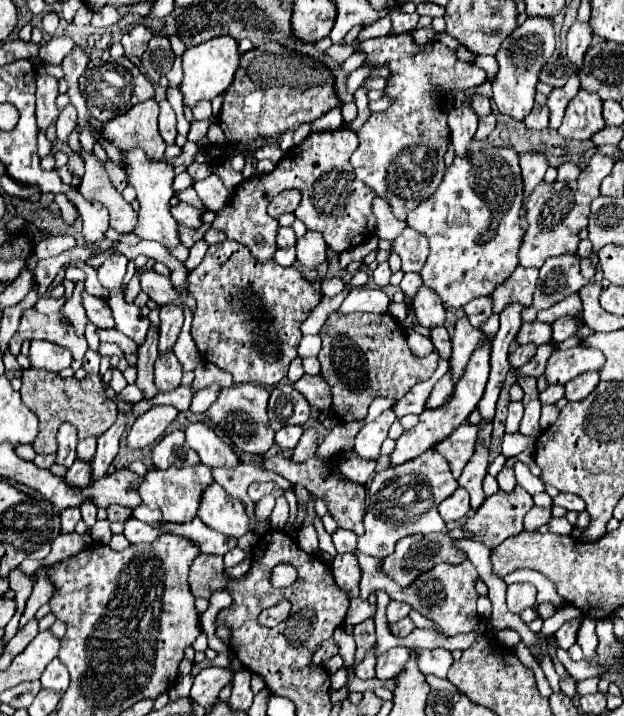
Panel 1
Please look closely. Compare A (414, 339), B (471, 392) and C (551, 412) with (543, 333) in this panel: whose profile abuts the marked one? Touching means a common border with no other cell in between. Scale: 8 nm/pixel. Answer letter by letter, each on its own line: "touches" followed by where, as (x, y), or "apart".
A: apart
B: apart
C: apart

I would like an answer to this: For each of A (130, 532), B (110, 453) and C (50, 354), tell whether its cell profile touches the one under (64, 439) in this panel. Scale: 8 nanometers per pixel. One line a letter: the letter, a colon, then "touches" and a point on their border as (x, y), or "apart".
A: apart
B: apart
C: apart

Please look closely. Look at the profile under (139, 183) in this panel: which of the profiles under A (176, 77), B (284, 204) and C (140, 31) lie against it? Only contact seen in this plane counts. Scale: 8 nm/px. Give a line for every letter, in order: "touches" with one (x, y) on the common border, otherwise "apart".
A: apart
B: apart
C: apart

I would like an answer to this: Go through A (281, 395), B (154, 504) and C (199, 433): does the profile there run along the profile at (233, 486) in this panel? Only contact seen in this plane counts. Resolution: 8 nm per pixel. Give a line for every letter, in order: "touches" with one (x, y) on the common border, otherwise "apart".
A: apart
B: touches (211, 473)
C: touches (226, 466)

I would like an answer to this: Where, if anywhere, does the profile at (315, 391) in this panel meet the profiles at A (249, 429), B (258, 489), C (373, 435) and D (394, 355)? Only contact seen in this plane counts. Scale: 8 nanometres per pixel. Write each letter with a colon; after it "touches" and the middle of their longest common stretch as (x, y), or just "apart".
A: apart
B: apart
C: apart
D: touches (330, 389)

